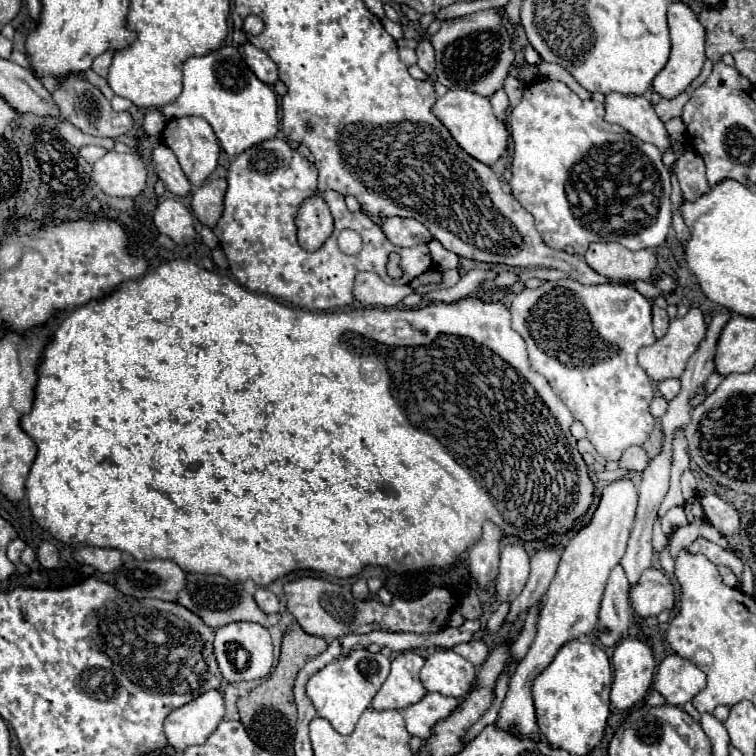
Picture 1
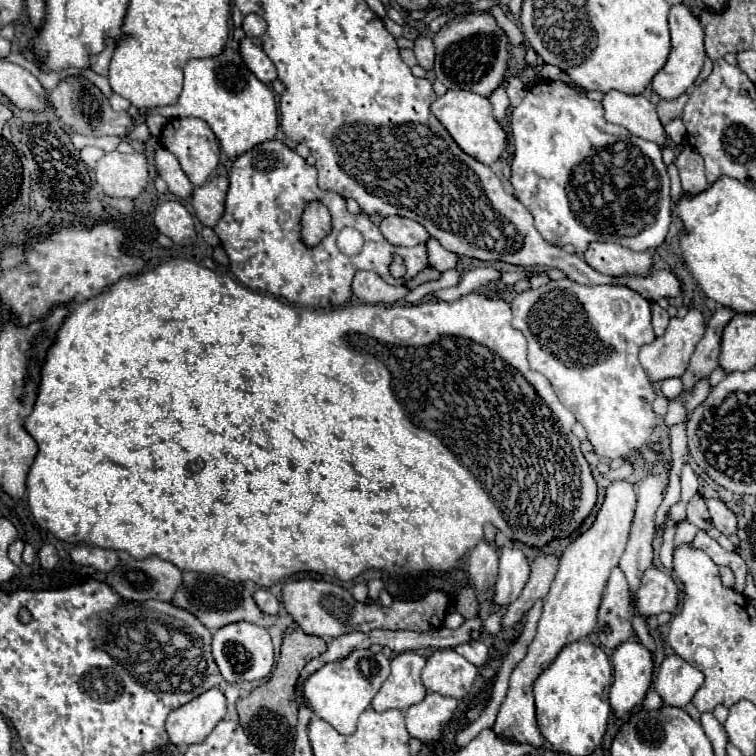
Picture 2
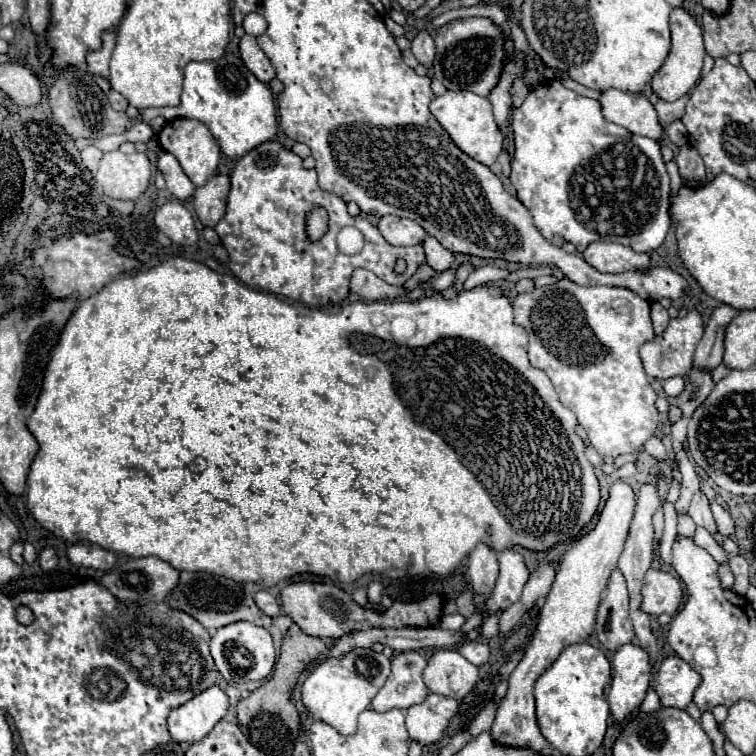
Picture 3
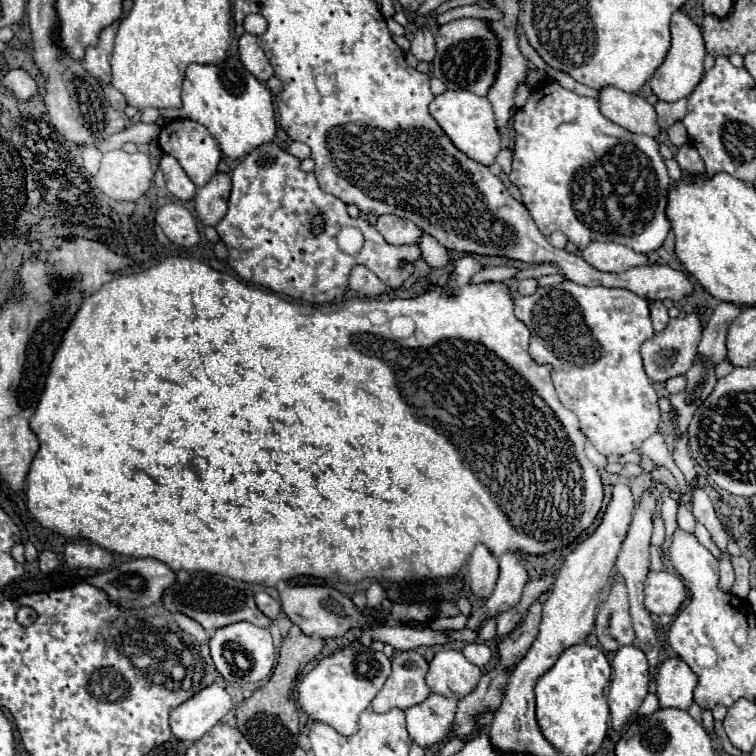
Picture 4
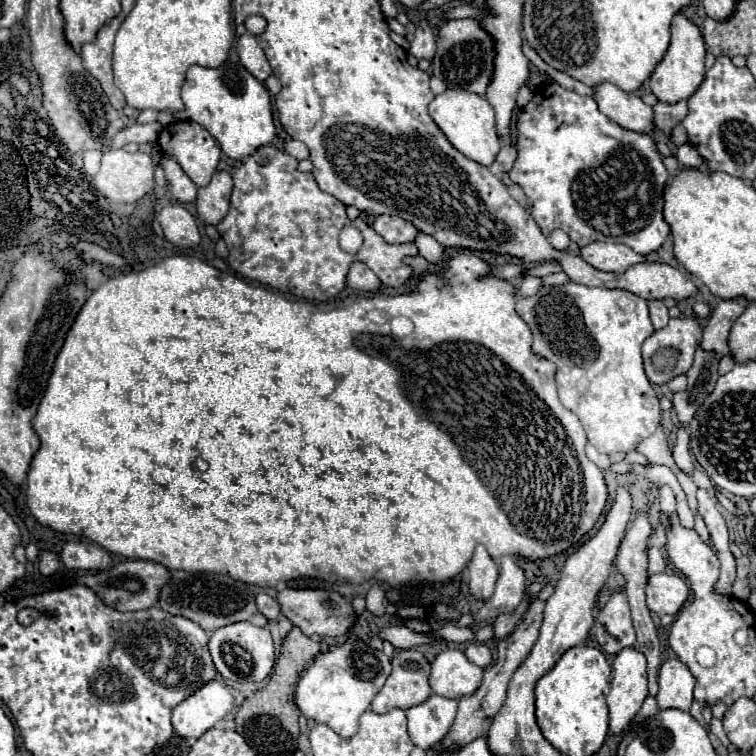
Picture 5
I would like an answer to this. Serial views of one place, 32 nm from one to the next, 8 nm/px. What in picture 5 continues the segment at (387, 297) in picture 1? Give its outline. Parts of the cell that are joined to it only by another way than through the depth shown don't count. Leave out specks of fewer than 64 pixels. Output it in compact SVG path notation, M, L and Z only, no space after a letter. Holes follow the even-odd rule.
M352 262L346 284L358 292L376 292L380 288L380 278L362 262Z

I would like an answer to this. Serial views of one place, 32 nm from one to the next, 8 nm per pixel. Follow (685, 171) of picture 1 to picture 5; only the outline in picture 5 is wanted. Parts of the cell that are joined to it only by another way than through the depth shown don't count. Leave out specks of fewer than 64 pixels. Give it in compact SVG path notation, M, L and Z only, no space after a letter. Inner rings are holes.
M682 144L678 150L676 150L676 158L680 164L684 166L694 166L694 168L700 168L702 164L702 156L696 152L696 148L692 144Z

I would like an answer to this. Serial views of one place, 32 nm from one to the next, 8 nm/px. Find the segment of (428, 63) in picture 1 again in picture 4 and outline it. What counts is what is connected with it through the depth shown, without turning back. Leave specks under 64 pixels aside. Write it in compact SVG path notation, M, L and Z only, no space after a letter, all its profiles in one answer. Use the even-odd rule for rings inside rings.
M422 26L422 28L416 32L416 36L414 36L414 40L412 40L410 52L412 52L418 60L424 60L424 62L430 62L430 60L434 58L434 54L436 54L436 44L434 44L432 32L430 32L426 26Z

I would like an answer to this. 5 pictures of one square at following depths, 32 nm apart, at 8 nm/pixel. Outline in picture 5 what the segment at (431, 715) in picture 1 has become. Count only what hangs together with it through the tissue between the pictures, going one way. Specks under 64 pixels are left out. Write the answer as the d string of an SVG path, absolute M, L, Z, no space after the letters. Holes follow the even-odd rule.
M432 694L426 702L406 710L408 732L416 746L432 748L438 744L456 718L458 702Z

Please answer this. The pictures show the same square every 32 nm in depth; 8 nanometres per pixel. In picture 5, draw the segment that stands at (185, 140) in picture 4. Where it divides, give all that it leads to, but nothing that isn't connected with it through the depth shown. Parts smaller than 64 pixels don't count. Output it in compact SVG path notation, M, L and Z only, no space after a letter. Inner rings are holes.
M190 120L164 128L160 132L158 144L168 158L180 164L180 168L196 186L206 186L216 172L220 160L220 146L208 130L198 124L188 126L186 122Z

